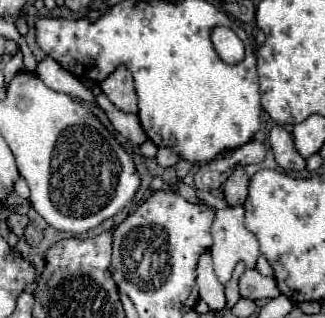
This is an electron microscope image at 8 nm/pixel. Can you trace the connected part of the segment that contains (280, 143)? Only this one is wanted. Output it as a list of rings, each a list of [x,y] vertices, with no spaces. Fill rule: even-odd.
[[[278,125],[272,127],[268,141],[270,141],[270,147],[272,147],[276,163],[284,171],[302,171],[306,167],[306,161],[294,149],[292,135],[284,127],[278,127]]]

